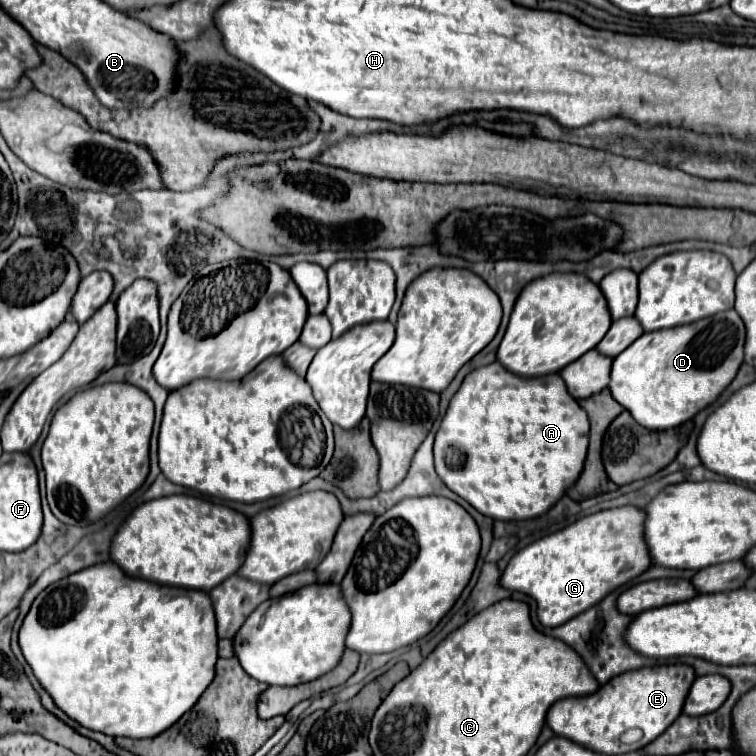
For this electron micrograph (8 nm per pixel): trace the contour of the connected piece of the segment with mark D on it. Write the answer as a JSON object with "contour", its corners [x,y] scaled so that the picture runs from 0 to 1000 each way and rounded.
{"contour":[[[972,410],[885,437],[853,439],[811,474],[806,519],[858,569],[893,566],[940,534],[972,500],[983,474],[985,431]]]}

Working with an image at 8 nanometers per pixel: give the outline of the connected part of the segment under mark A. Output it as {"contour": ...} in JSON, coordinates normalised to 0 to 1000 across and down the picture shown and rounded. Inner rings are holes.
{"contour":[[[652,479],[647,484],[636,484],[636,487],[631,487],[631,489],[626,489],[623,495],[615,497],[610,513],[597,526],[591,548],[583,556],[583,563],[581,563],[578,577],[575,577],[573,603],[575,603],[578,630],[586,635],[586,640],[594,648],[599,648],[604,656],[618,661],[631,677],[636,677],[639,683],[655,685],[655,688],[697,688],[697,685],[710,685],[710,683],[721,680],[747,653],[747,648],[766,632],[769,619],[771,619],[771,608],[774,608],[774,601],[776,601],[776,587],[779,587],[776,548],[761,532],[761,526],[750,519],[747,505],[742,503],[739,495],[724,495],[724,497],[713,497],[713,500],[687,500],[687,497],[671,492],[660,479]]]}

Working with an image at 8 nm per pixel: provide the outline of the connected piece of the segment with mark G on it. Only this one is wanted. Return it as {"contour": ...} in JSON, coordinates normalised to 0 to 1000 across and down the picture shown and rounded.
{"contour":[[[840,669],[774,683],[687,728],[663,759],[660,775],[702,788],[710,796],[710,817],[721,831],[742,828],[774,804],[795,796],[808,780],[851,759],[858,749],[872,747],[861,743],[851,714],[851,688],[851,675]]]}

